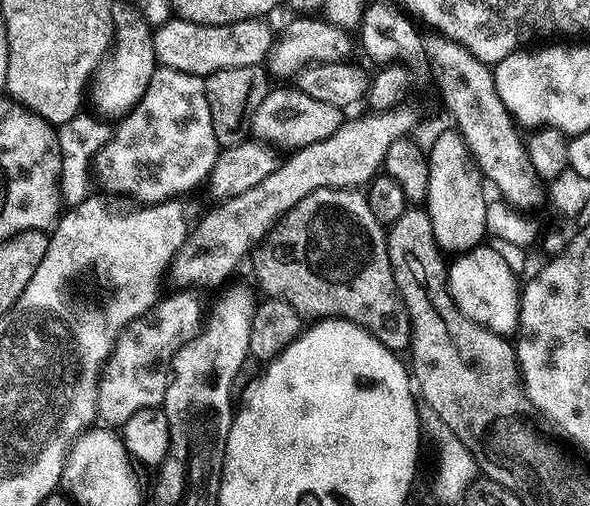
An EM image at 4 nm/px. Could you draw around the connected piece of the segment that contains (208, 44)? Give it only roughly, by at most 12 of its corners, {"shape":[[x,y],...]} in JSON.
{"shape":[[176,16],[152,35],[161,67],[203,77],[263,65],[260,18],[202,25]]}

